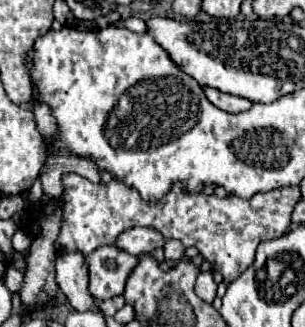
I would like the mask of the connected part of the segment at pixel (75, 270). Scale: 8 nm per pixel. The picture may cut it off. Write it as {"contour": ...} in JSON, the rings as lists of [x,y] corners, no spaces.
{"contour":[[[60,250],[56,256],[56,282],[66,294],[74,310],[96,308],[94,298],[88,294],[88,268],[82,252]]]}

